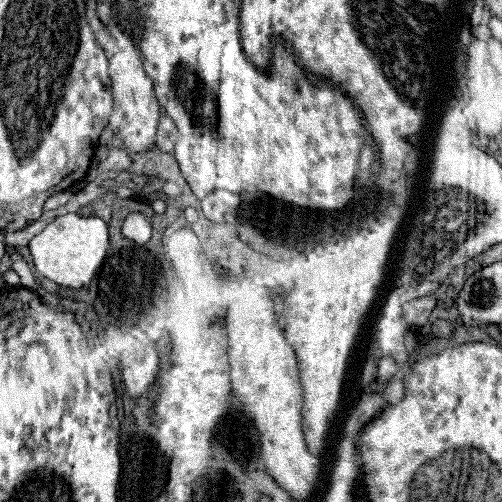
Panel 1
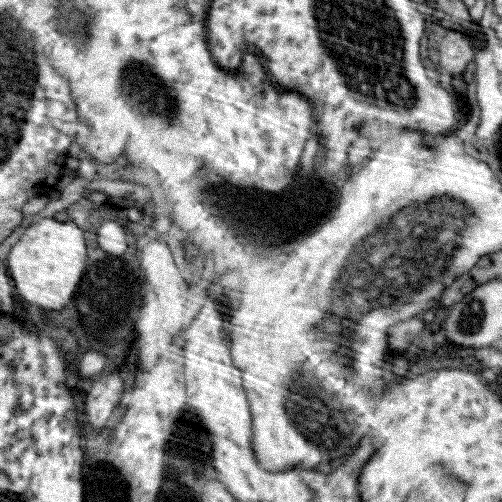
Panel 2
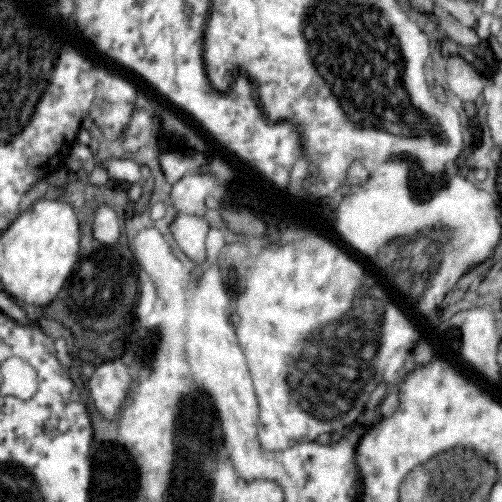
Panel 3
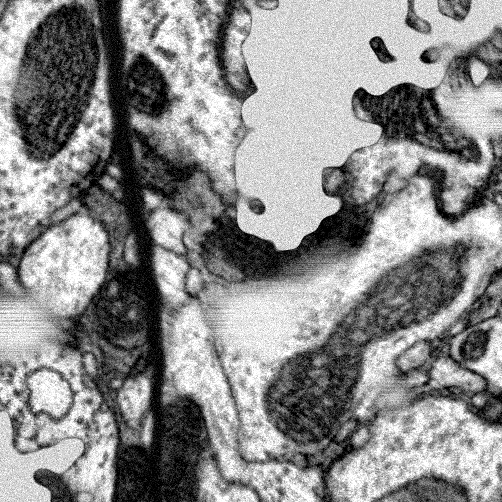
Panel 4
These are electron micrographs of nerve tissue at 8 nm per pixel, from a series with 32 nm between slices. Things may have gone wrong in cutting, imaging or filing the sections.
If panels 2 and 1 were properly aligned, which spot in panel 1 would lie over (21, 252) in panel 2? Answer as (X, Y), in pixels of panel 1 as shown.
(40, 241)

